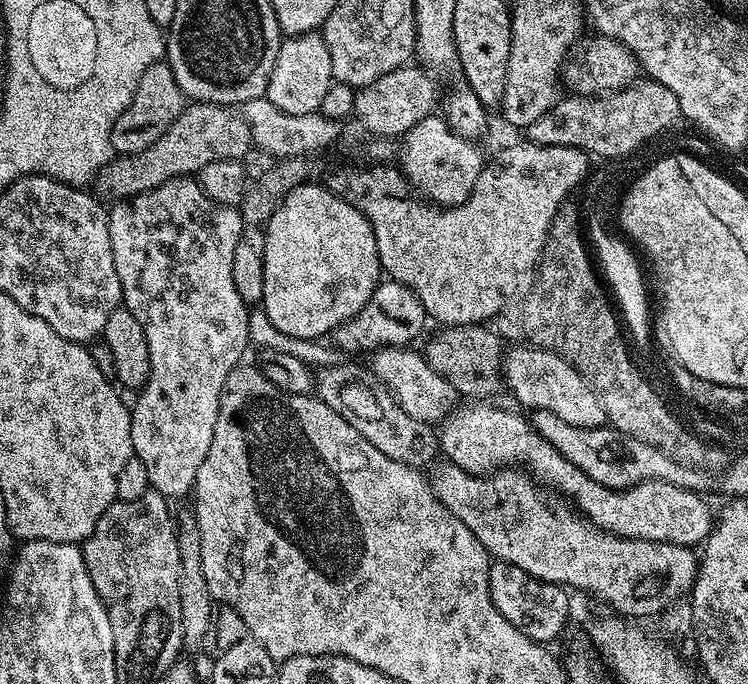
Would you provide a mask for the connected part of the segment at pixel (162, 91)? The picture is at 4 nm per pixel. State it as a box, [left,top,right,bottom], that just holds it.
[113,62,185,156]

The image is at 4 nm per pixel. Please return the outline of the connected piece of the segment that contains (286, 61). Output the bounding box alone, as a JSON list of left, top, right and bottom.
[267,31,334,114]

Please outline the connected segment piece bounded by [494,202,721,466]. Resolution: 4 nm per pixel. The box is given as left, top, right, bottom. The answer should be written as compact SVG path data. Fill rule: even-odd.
M572 202L558 206L554 214L535 280L536 285L528 293L525 291L515 302L505 304L494 318L495 331L505 341L544 348L574 366L574 370L582 374L602 402L605 421L619 432L650 442L667 456L683 460L686 464L716 466L721 463L717 451L696 443L669 419L668 412L657 403L656 396L649 393L649 388L641 383L640 376L633 371L616 335L621 321L616 316L610 316L605 307L604 300L609 293L594 267L582 231L582 216L580 220L580 212Z

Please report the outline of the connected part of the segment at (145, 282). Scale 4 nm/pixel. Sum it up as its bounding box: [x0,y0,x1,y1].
[107,178,249,498]

